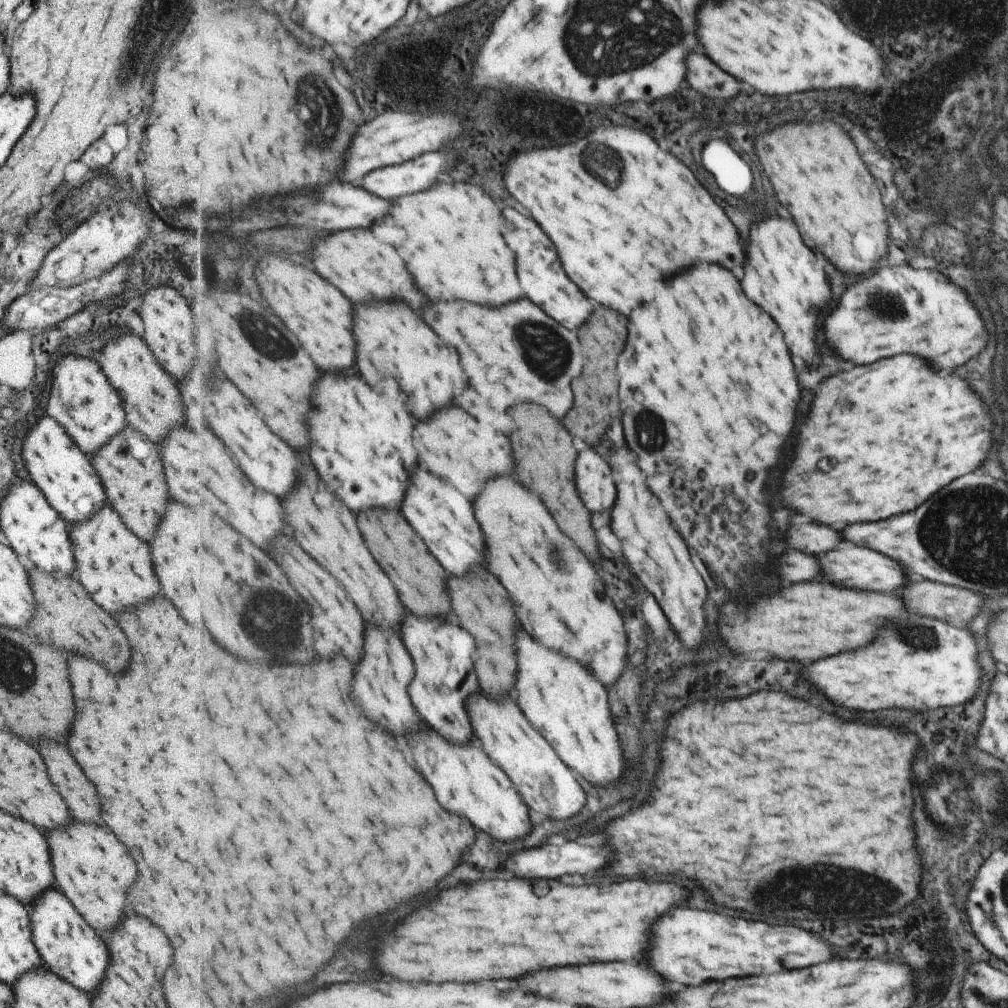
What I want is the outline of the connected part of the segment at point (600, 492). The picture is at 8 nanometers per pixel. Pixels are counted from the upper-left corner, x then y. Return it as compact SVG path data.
M595 446L585 447L585 452L579 451L576 484L578 493L592 513L613 510L618 500L616 482L614 470Z

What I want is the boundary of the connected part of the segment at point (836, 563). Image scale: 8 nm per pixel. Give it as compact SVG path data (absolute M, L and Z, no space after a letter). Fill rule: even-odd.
M843 540L835 550L826 552L825 555L818 556L822 566L822 574L827 582L839 584L841 587L854 589L855 591L867 592L889 592L896 594L902 586L910 580L905 569L897 561L883 556L867 547L860 547L851 541Z

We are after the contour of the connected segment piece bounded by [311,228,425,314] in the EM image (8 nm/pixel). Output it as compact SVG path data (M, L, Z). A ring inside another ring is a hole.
M370 228L345 229L321 238L314 238L311 248L311 260L317 272L331 280L341 292L347 292L353 302L373 302L373 300L391 300L403 298L411 304L415 312L421 314L421 306L425 298L417 292L415 282L399 256L399 252L391 244L383 244L375 238Z

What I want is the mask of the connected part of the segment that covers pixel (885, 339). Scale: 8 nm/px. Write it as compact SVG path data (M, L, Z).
M885 266L869 276L859 278L843 292L837 308L825 320L825 334L829 346L849 362L871 364L879 358L889 358L893 354L913 354L931 360L935 368L955 368L973 358L985 344L985 328L977 318L977 310L965 298L965 294L955 288L945 276L933 270L913 270L909 266Z

